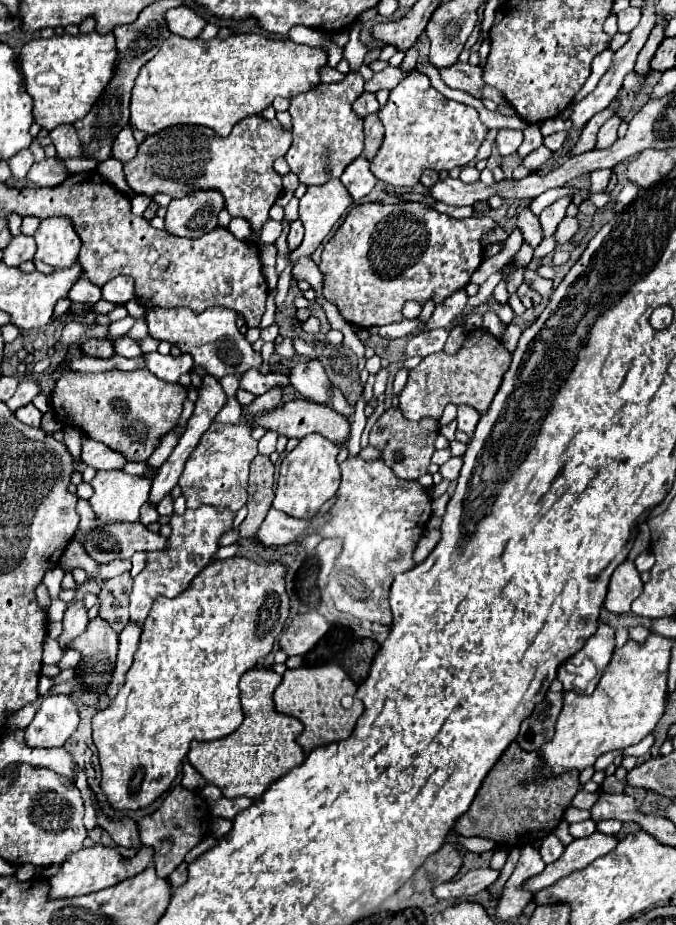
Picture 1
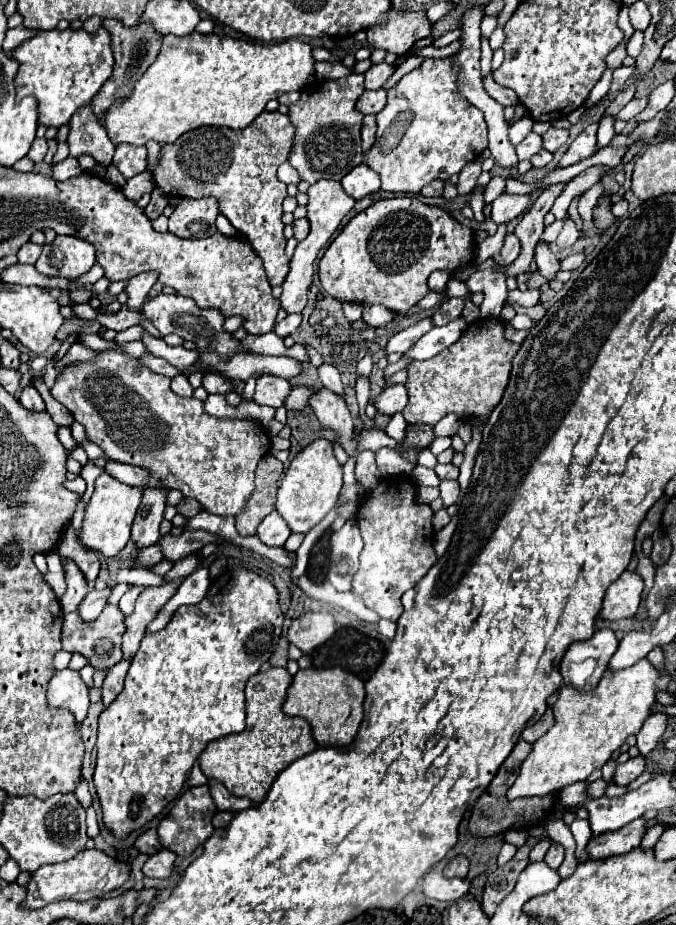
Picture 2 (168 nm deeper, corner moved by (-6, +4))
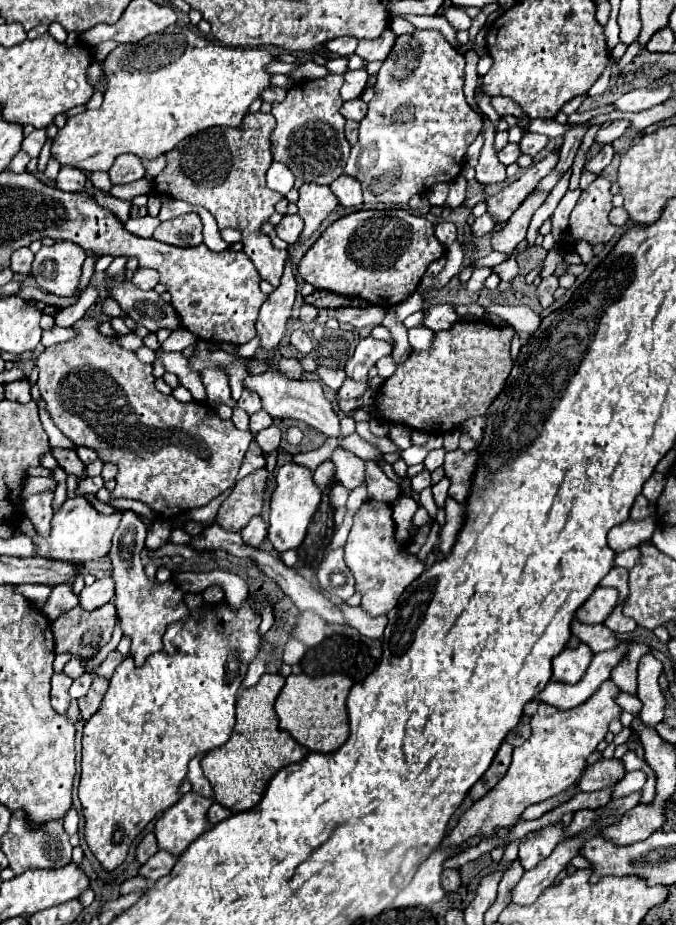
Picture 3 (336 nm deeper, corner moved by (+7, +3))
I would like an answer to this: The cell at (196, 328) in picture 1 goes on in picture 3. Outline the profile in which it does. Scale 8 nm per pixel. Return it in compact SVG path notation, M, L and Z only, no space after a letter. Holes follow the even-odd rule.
M107 280L105 286L109 288L109 296L119 302L121 310L149 332L157 332L159 328L181 328L181 316L173 310L173 304L159 300L157 292L139 290L131 282L123 280Z

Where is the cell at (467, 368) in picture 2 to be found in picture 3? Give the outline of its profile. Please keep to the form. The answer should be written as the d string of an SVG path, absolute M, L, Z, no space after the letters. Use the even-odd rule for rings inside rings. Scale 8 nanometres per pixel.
M485 320L455 322L449 330L437 332L429 350L411 352L395 374L383 382L375 396L377 416L427 434L443 434L459 428L467 418L483 416L511 372L509 344L513 334L511 326L497 328Z

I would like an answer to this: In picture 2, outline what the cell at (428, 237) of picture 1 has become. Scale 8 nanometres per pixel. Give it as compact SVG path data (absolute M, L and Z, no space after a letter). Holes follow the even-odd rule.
M414 197L380 199L356 217L340 231L330 243L324 257L318 263L318 279L322 287L338 301L350 303L378 303L394 313L404 313L416 305L428 293L428 277L436 269L458 271L474 261L474 231L460 225L450 213L440 207L430 207Z

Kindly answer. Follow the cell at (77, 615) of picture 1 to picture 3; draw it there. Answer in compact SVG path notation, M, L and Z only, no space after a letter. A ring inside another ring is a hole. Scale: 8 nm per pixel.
M101 578L101 580L95 580L95 584L91 586L85 586L79 594L79 606L83 610L95 610L107 602L111 602L115 594L115 584L111 578Z

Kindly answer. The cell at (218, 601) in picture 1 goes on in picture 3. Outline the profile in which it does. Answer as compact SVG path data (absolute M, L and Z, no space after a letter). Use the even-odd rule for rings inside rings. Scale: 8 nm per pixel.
M223 598L219 604L205 604L203 606L203 618L197 622L195 618L189 620L179 620L179 624L169 624L167 632L163 634L163 650L151 654L143 666L135 666L135 662L131 660L131 656L127 656L119 668L115 670L115 674L111 676L111 686L103 698L103 704L99 708L99 712L95 712L87 722L85 722L85 730L83 730L83 756L81 756L81 782L79 782L79 800L83 806L83 816L85 816L85 840L91 848L91 852L99 858L99 862L103 864L105 870L115 870L127 856L127 850L133 842L133 838L161 812L165 812L171 804L175 804L179 800L179 786L187 774L187 764L191 758L195 758L197 754L209 752L213 748L223 746L235 726L235 698L237 692L243 684L243 676L247 674L247 664L251 664L251 660L259 654L259 646L263 642L263 636L259 634L259 624L261 624L261 616L255 612L251 600L243 600L243 604L235 610L233 606L227 604L227 600ZM219 610L219 616L211 618L211 612Z

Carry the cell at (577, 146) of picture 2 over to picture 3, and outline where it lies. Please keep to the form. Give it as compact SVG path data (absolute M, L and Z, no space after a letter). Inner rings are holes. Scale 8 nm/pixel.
M553 150L543 160L539 160L537 164L533 164L525 174L521 174L521 178L517 178L513 184L509 184L507 188L503 188L499 194L491 196L487 200L489 214L499 224L507 222L511 218L511 214L515 212L515 208L519 208L519 204L525 200L525 196L533 192L533 188L537 186L537 182L555 168L557 160L559 160L559 152Z

